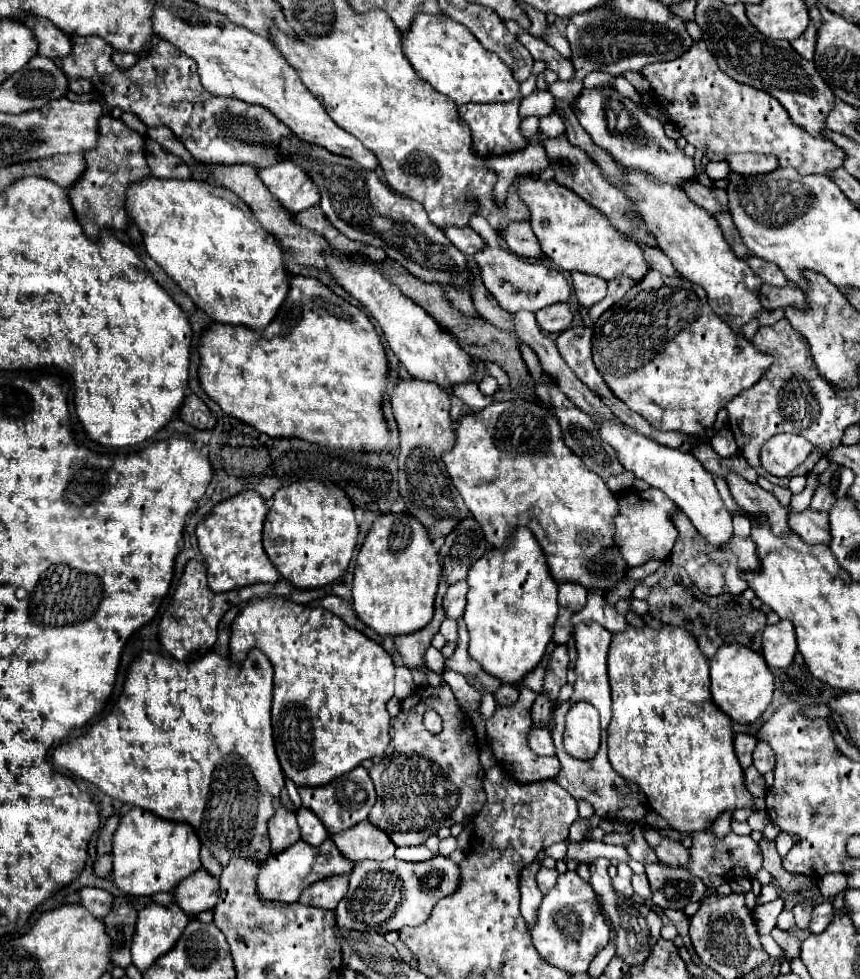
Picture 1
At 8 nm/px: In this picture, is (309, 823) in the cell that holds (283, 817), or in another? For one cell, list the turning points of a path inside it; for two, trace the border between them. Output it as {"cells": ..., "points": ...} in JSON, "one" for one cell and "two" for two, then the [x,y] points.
{"cells":"two","points":[[299,808],[299,811],[297,812],[297,822],[301,829],[301,838]]}

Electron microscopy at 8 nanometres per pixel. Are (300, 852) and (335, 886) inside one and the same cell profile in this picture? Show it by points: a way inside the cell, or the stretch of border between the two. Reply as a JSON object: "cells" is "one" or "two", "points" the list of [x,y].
{"cells":"two","points":[[299,902],[302,891],[307,889],[312,883],[338,875],[349,876]]}

